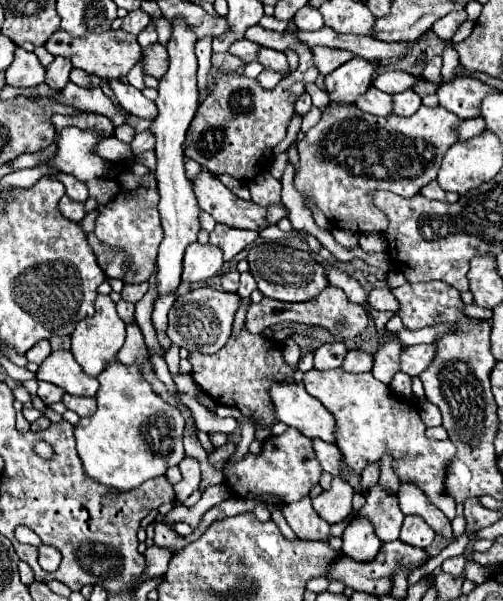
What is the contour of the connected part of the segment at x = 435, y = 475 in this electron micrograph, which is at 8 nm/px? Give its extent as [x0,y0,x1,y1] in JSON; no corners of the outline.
[302,369,456,521]

